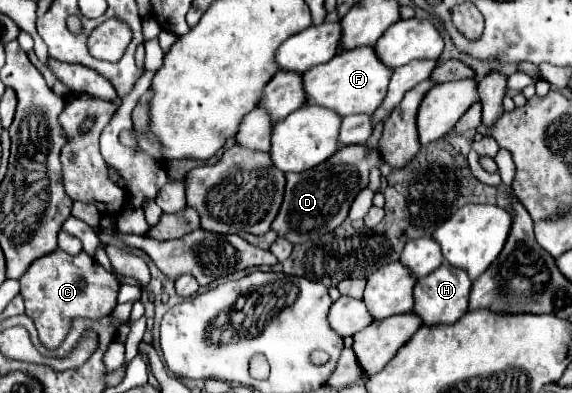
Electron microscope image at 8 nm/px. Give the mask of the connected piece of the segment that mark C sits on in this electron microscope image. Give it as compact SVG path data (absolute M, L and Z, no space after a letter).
M61 249L33 261L31 269L19 279L25 313L35 321L39 339L47 349L57 349L69 331L73 317L103 317L117 305L119 281L113 273L105 271L85 251L69 255Z

